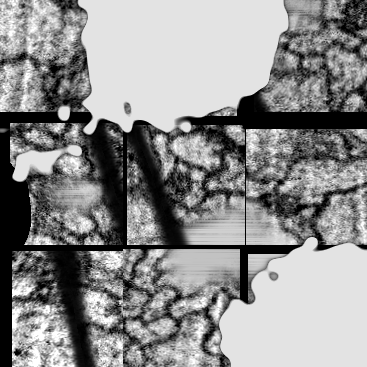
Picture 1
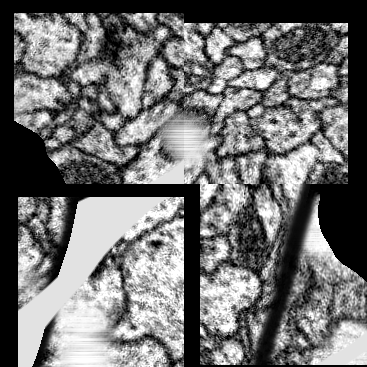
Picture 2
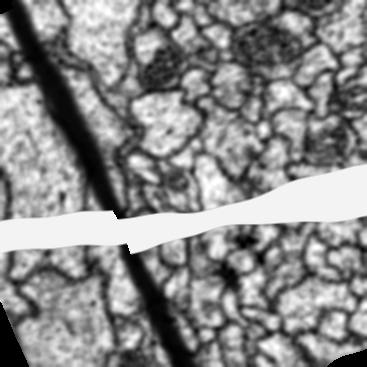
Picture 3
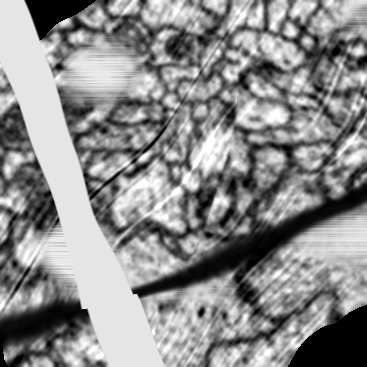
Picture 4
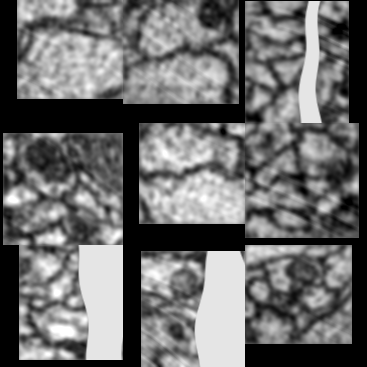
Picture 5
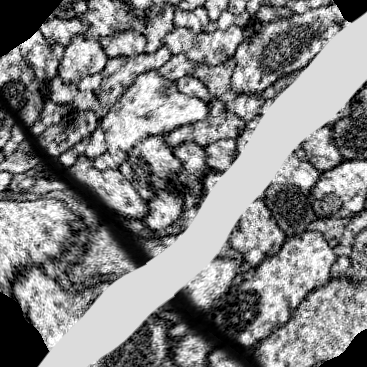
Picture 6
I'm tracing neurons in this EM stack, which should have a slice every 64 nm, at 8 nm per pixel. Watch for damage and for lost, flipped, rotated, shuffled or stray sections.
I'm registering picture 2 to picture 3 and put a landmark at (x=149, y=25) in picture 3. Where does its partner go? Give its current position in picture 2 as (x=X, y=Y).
(x=271, y=186)

